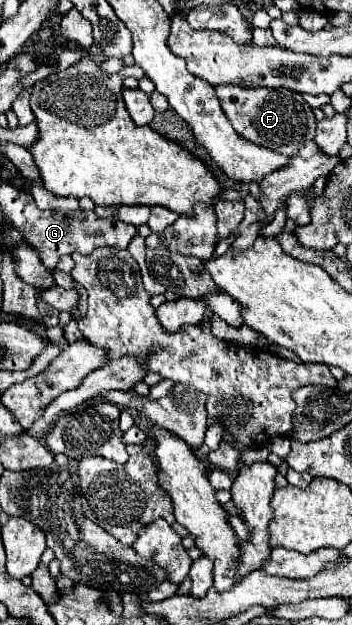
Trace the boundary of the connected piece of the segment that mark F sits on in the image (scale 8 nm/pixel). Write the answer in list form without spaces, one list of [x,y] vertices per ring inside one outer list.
[[[219,85],[215,87],[215,95],[221,101],[221,107],[231,121],[233,129],[247,141],[255,145],[263,145],[267,149],[275,149],[283,155],[295,155],[305,141],[315,137],[317,121],[313,109],[301,97],[301,93],[279,87],[263,87],[263,89],[239,89],[237,85]]]

